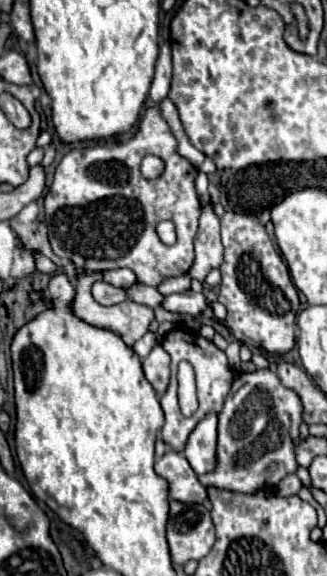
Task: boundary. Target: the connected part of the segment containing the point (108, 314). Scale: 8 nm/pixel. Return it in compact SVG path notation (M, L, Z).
M89 271L83 272L79 278L77 278L77 286L75 286L75 298L71 302L71 312L91 324L91 326L99 326L99 328L109 328L113 332L117 332L121 336L121 340L127 344L127 346L133 346L147 330L149 330L149 324L151 320L155 318L153 316L153 310L149 306L143 306L143 304L137 304L133 300L127 300L127 302L121 302L121 304L115 304L115 306L101 306L93 300L91 296L91 286L93 282L102 279L102 272L99 271Z

